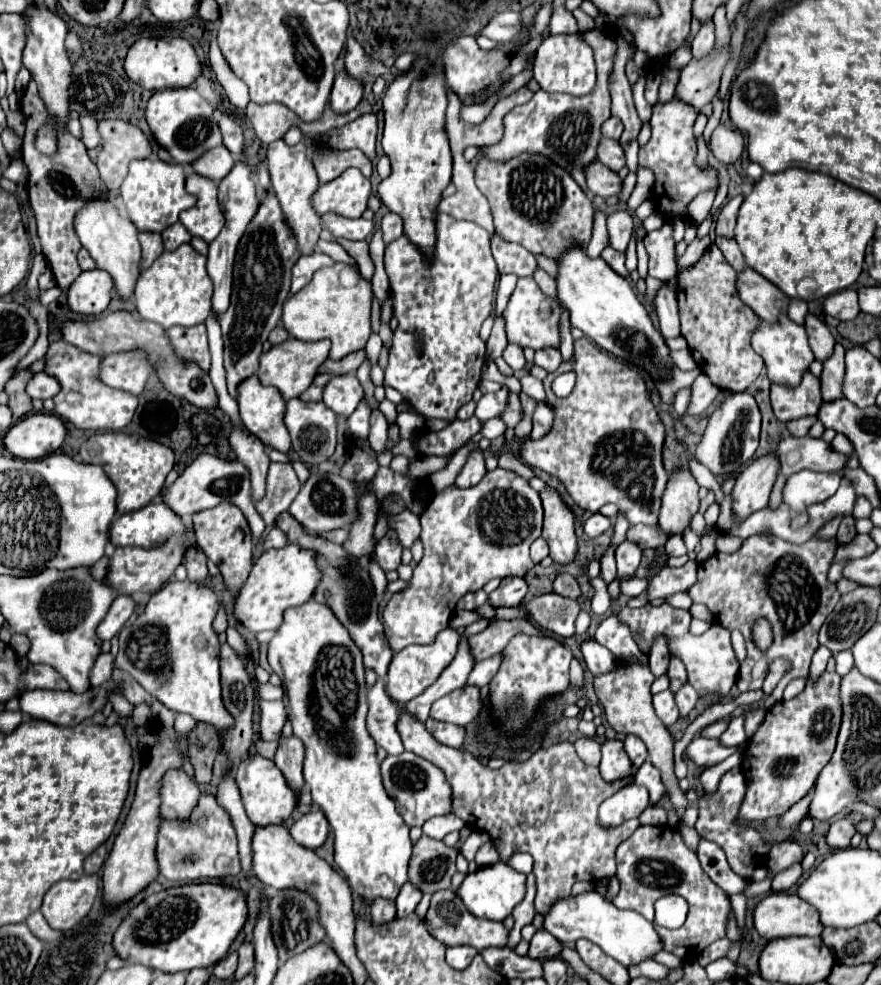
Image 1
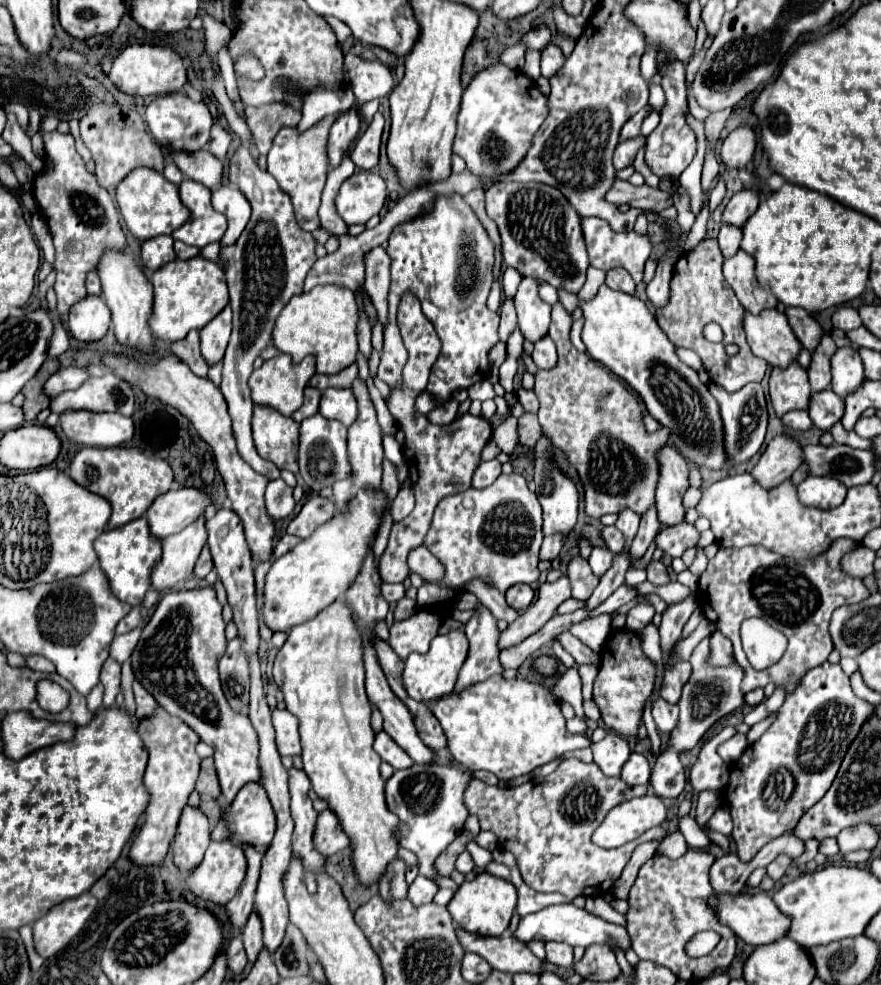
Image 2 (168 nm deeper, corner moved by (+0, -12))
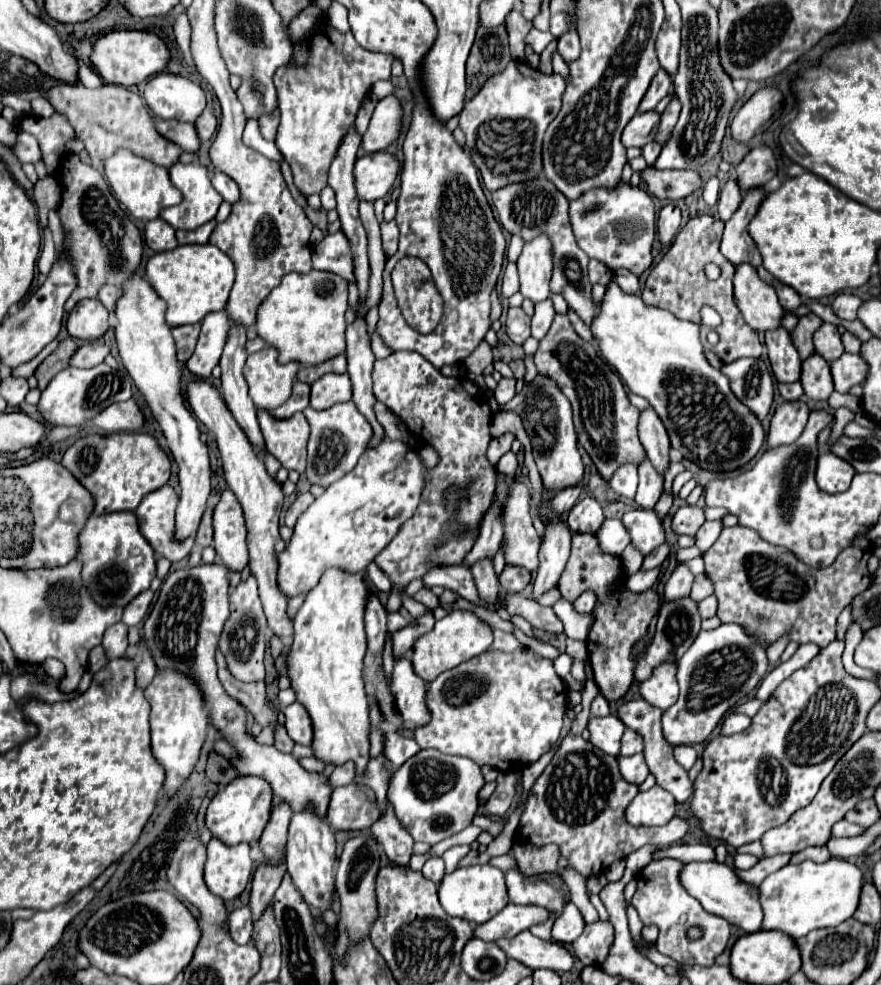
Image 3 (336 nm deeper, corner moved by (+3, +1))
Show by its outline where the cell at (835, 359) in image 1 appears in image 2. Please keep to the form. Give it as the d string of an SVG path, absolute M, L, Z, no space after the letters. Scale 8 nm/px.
M823 335L817 351L813 353L813 361L809 367L809 381L811 381L811 391L819 393L831 387L831 357L837 351L835 341L829 335Z

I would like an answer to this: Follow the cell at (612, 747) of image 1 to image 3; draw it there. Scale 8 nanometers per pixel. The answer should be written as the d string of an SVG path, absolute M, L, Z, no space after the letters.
M590 716L588 730L590 730L590 742L598 746L602 752L618 756L620 754L620 740L624 734L624 724L614 716Z

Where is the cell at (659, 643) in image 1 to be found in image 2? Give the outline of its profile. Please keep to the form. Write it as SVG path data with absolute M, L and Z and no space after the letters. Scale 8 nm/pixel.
M691 595L681 603L669 605L667 611L663 613L663 621L659 625L659 635L661 635L661 651L663 651L665 657L669 657L669 651L681 639L681 631L683 631L685 623L689 621L691 613L697 607L699 607L697 595Z

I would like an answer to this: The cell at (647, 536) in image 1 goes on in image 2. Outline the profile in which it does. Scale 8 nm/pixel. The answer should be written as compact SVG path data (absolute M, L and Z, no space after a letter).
M679 523L677 527L661 529L655 537L655 545L657 549L661 549L671 557L681 557L685 549L697 545L697 539L699 539L699 531L693 525Z

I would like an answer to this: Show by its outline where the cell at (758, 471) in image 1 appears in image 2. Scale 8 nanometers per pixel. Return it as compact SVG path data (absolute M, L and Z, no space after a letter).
M779 435L767 445L765 453L753 467L751 475L761 487L773 489L783 481L787 481L793 475L793 471L799 469L799 465L801 465L801 447L797 445L795 439Z

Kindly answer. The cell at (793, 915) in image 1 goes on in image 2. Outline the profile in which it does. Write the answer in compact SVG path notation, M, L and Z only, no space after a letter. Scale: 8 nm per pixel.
M741 893L737 897L717 895L717 899L713 899L711 903L717 909L719 919L727 927L731 927L735 931L735 935L739 935L745 943L749 943L753 947L769 945L769 943L783 939L791 925L791 919L787 919L787 915L781 915L779 907L773 903L773 899L767 893Z

